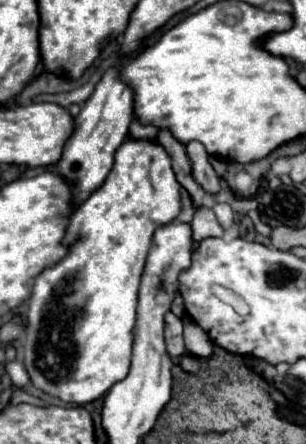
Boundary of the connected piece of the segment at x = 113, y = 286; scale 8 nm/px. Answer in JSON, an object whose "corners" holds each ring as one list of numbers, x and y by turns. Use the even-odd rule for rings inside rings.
{"corners":[[127,137,121,147,117,149,115,153,115,165,111,169,111,173,107,175,107,179,103,181,103,185,99,189,95,189,87,201,83,201,73,217,71,217,71,223,69,223,69,229,67,229,67,235,65,235,65,243,69,245,69,255,65,259,61,259,55,267,51,269,45,269,35,281,33,281,33,291,31,291,31,297,27,299,27,329,25,329,25,339,23,339,23,355,25,355,25,367,27,367,27,373,31,377,31,383,65,401,65,403,75,403,75,405,85,405,85,403,91,403,99,397,103,397,109,387,117,381,121,381,127,373,129,373,129,365,131,365,131,353,133,353,133,329,135,329,135,323,137,323,137,291,139,291,139,283,141,283,141,275,143,275,143,267,145,267,145,259,147,259,147,253,151,249,151,237,155,233,157,227,161,225,169,225,177,219,177,215,181,213,181,185,175,177,175,171,173,171,173,165,171,165,171,155,165,151,163,145,155,143,155,141,147,141,147,139,131,139]]}

